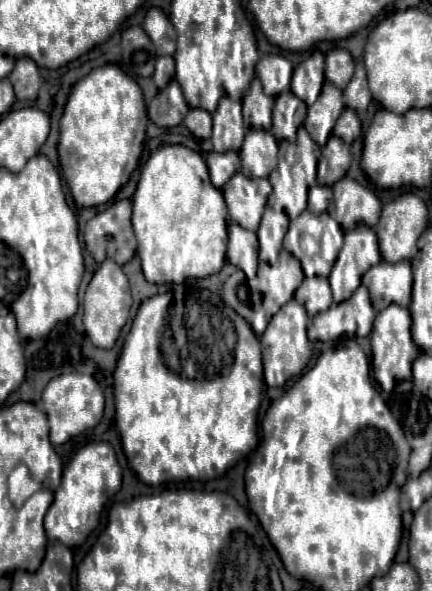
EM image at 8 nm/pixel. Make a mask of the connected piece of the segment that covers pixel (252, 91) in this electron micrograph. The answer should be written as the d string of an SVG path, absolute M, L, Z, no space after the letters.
M259 78L251 82L249 92L243 98L243 120L247 128L269 130L272 125L272 110L277 96L263 94Z

